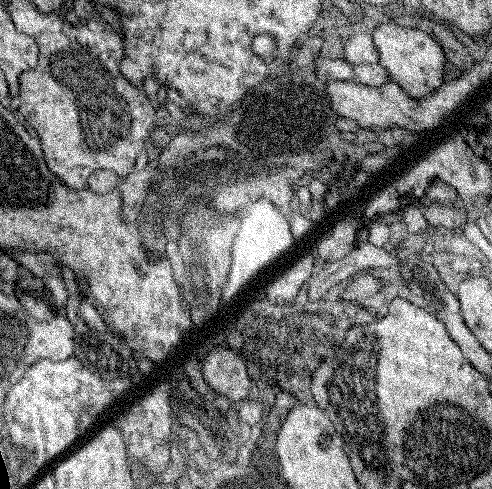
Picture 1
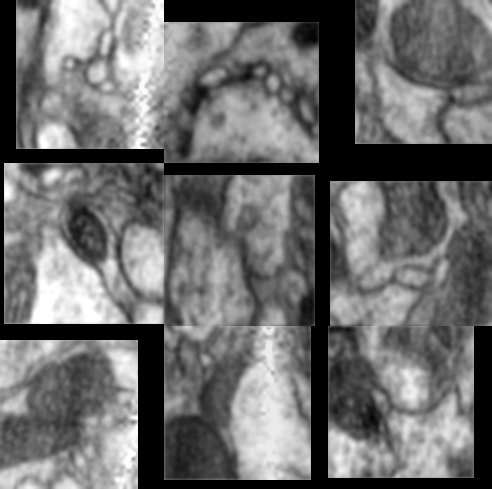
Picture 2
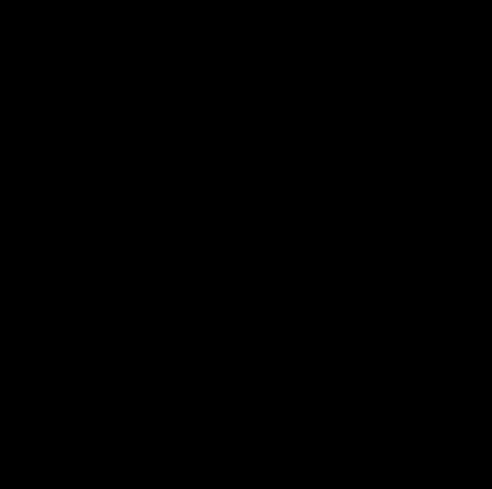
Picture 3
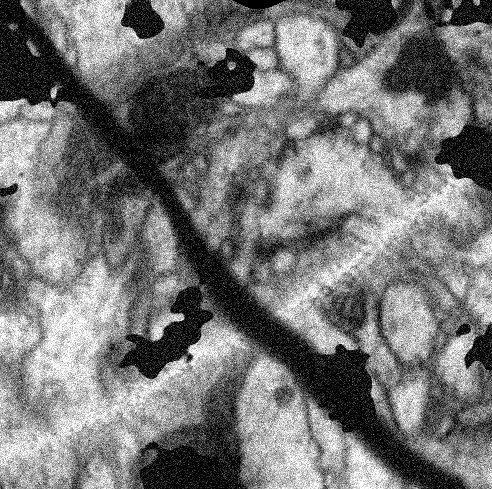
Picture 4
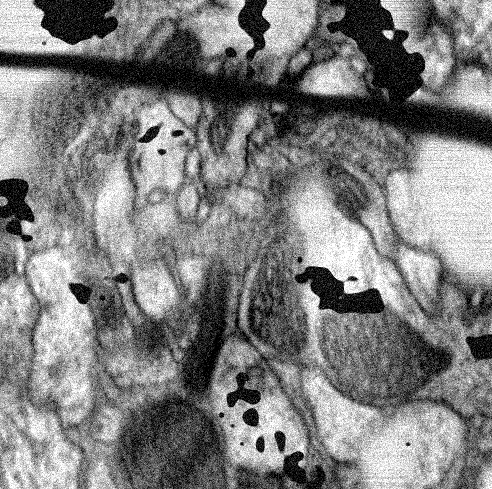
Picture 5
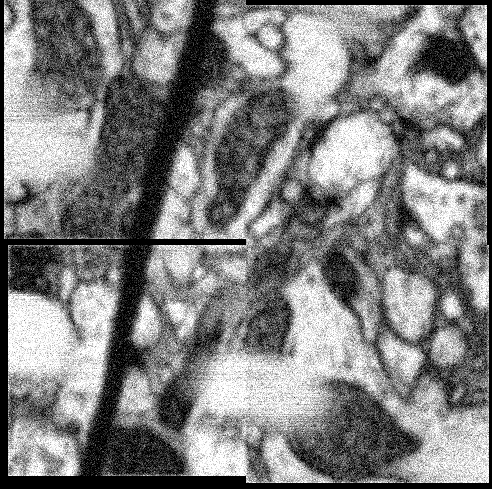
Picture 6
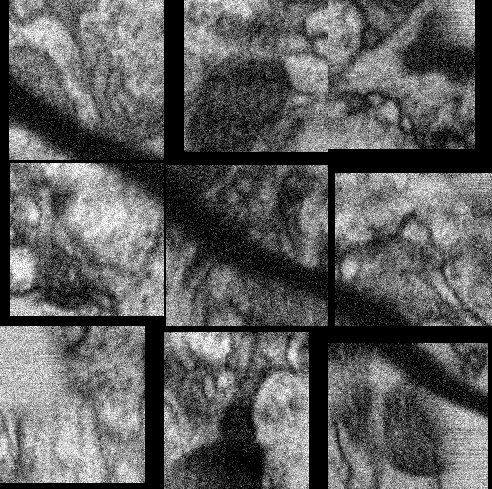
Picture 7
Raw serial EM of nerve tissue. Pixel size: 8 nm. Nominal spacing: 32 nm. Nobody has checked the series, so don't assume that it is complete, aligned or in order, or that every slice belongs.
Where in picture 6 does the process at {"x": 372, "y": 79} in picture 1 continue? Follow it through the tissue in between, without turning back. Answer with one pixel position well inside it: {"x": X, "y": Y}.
{"x": 271, "y": 37}

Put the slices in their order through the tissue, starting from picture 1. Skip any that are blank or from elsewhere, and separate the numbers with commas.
1, 7, 4, 2, 5, 6

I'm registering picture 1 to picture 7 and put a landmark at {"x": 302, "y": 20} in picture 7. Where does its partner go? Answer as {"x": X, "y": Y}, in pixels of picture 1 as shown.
{"x": 341, "y": 46}

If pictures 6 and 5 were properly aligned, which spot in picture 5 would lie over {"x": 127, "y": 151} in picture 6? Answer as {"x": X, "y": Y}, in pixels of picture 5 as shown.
{"x": 59, "y": 104}

